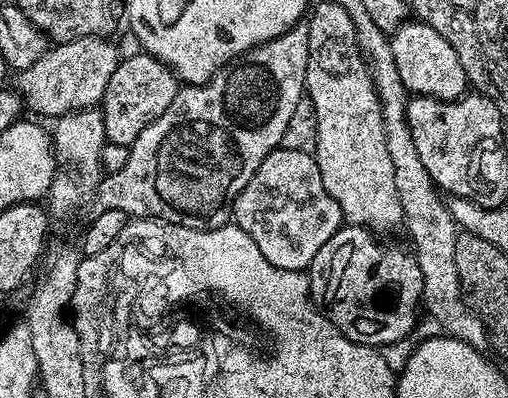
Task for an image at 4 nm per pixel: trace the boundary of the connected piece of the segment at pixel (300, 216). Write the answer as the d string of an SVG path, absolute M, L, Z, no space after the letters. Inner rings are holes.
M281 146L273 148L268 158L260 162L260 170L252 174L252 182L234 199L232 220L260 246L260 254L264 254L272 266L297 272L309 269L320 246L344 224L340 206L336 206L332 194L324 190L320 166L313 155Z

